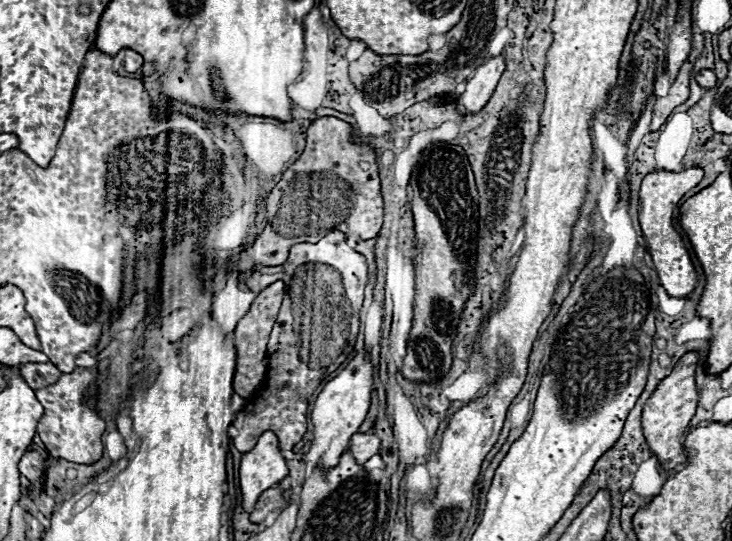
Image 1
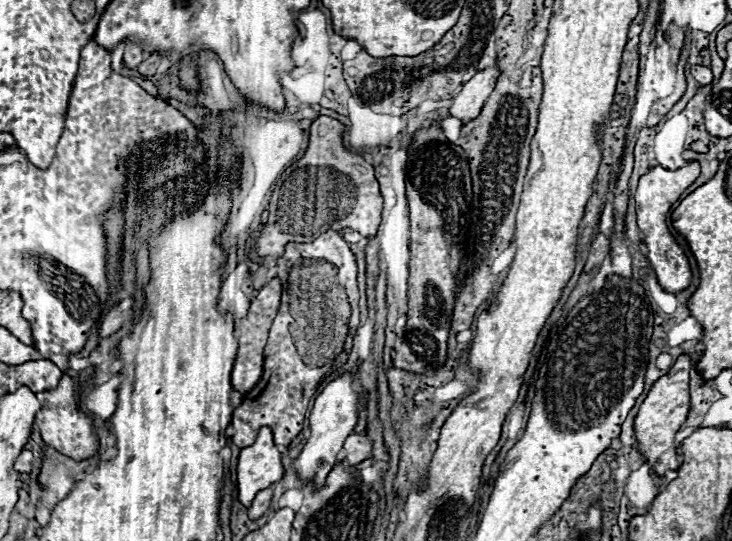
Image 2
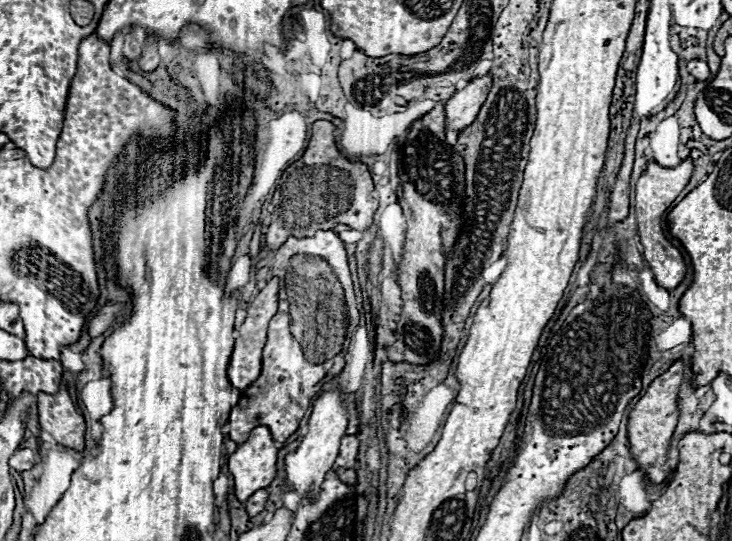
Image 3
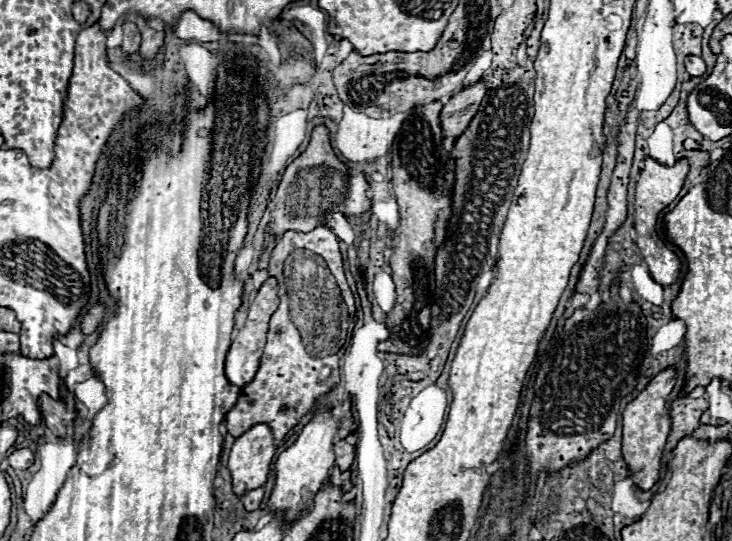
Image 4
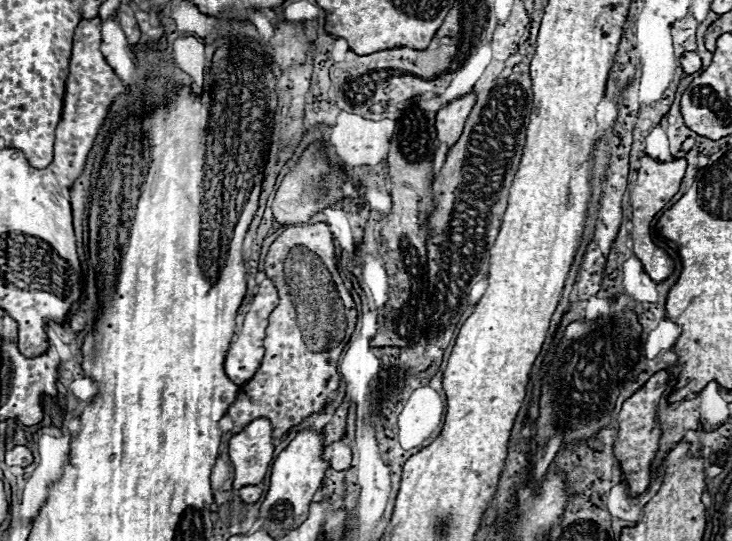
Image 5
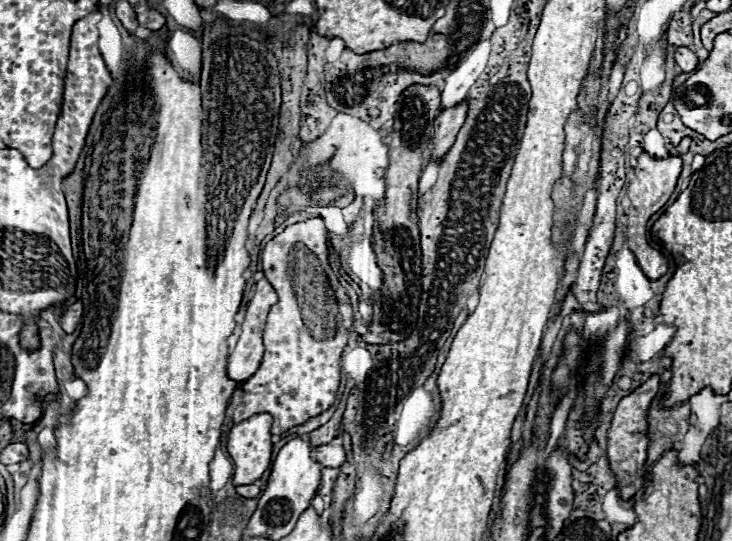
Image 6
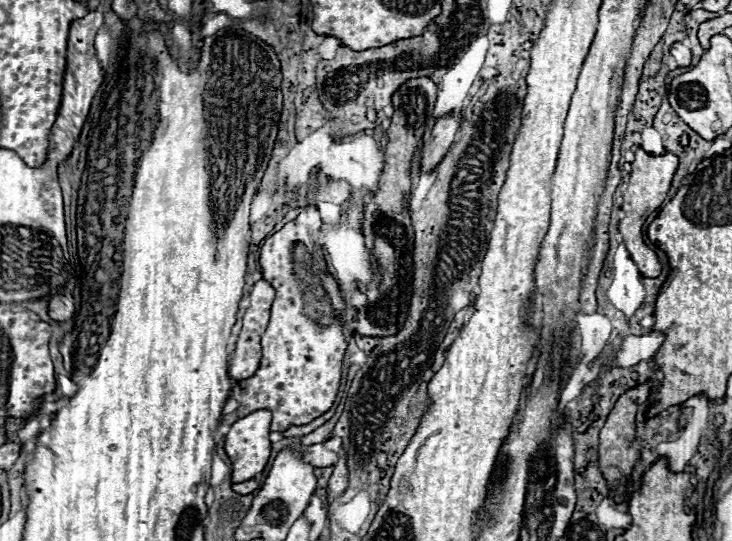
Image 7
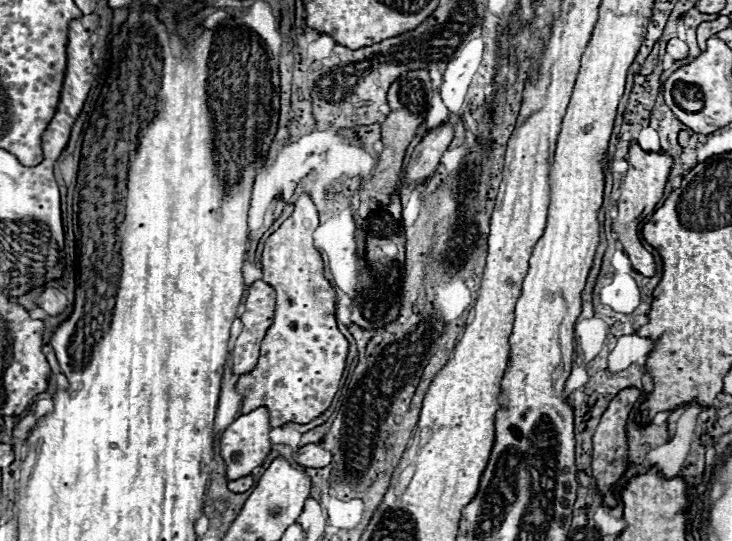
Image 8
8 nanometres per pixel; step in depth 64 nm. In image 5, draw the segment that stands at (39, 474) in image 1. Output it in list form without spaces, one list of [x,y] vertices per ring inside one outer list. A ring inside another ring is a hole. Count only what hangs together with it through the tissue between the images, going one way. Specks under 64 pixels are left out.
[[[14,446],[12,450],[6,452],[6,464],[8,466],[20,466],[26,468],[28,464],[32,464],[32,452],[26,446]]]

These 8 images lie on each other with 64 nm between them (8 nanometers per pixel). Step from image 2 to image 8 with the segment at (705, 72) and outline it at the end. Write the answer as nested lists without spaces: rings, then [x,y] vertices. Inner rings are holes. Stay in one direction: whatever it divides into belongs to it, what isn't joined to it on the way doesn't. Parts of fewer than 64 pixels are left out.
[[[672,38],[672,40],[668,42],[668,46],[666,46],[666,52],[668,52],[674,60],[686,60],[686,56],[688,56],[688,46],[686,46],[686,42],[682,42],[682,40],[678,40],[678,38]]]

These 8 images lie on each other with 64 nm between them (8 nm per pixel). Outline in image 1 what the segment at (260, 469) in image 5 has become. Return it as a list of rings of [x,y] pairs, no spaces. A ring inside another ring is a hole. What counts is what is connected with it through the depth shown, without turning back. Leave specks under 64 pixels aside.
[[[264,432],[256,448],[242,456],[240,488],[244,496],[244,510],[254,512],[254,506],[262,492],[276,486],[286,476],[288,466],[280,452],[278,438],[272,432]]]

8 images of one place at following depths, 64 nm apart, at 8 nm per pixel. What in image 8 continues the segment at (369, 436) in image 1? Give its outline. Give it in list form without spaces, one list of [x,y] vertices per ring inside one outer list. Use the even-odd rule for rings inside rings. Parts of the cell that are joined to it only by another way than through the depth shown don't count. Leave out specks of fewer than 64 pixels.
[[[306,444],[298,452],[294,452],[292,458],[306,468],[324,468],[332,462],[332,454],[320,448],[320,444]]]

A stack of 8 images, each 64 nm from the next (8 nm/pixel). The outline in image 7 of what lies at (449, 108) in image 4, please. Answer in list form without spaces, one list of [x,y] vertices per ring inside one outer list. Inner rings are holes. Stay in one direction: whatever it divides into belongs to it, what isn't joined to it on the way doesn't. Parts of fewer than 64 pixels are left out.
[[[446,114],[442,118],[436,120],[436,126],[432,128],[432,138],[430,142],[424,146],[426,150],[422,150],[422,160],[420,160],[420,172],[436,168],[444,154],[450,150],[450,146],[454,144],[454,136],[460,128],[462,118],[454,116],[454,114]]]

